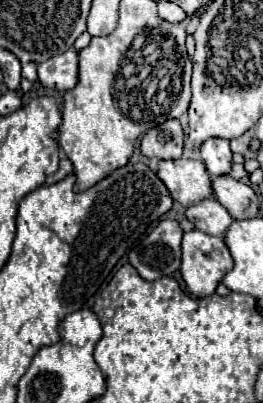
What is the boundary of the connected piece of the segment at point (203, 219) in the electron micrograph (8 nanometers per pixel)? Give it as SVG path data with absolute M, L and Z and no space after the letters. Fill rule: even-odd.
M215 198L203 200L187 208L187 218L197 226L197 230L219 238L223 238L229 230L229 224L233 224L231 214Z

